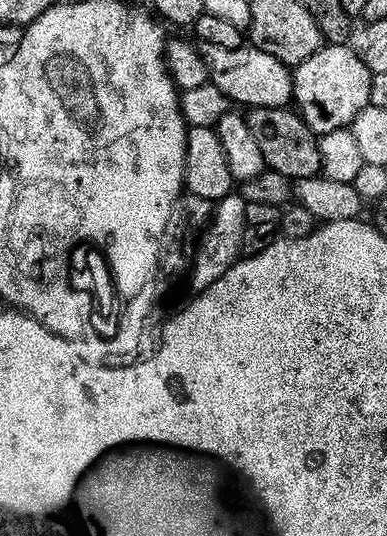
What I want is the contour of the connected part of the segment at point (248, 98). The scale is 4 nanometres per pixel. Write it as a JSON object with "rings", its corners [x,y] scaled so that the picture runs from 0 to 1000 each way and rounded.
{"rings":[[[633,84],[602,95],[550,93],[543,118],[553,127],[556,160],[571,162],[607,194],[633,192],[641,200],[669,203],[700,200],[734,203],[760,185],[760,140],[747,119],[731,118],[716,103],[680,86]]]}

